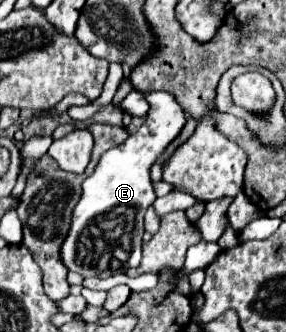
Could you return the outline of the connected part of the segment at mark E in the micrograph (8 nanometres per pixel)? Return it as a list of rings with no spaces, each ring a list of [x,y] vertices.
[[[145,91],[143,95],[149,101],[145,123],[125,143],[105,151],[93,175],[85,179],[81,201],[73,211],[69,235],[61,247],[65,267],[83,277],[125,273],[141,261],[143,217],[147,207],[155,201],[149,171],[185,125],[185,113],[171,93]]]

